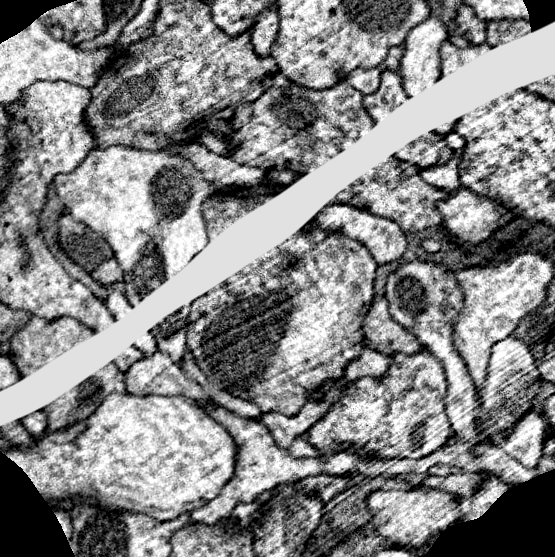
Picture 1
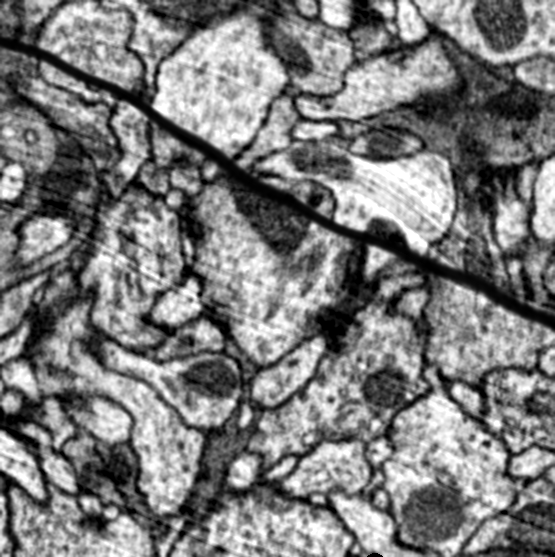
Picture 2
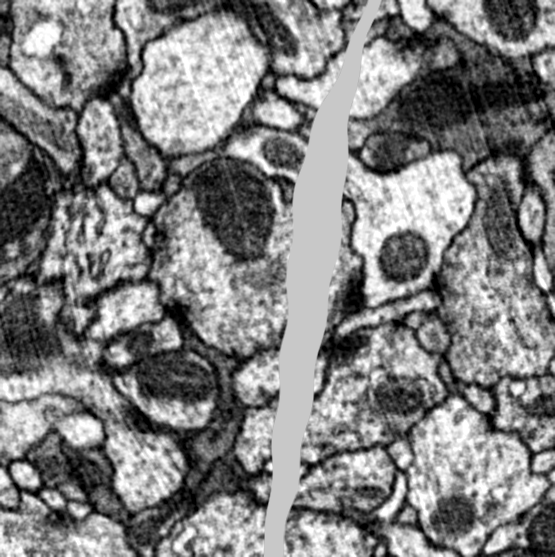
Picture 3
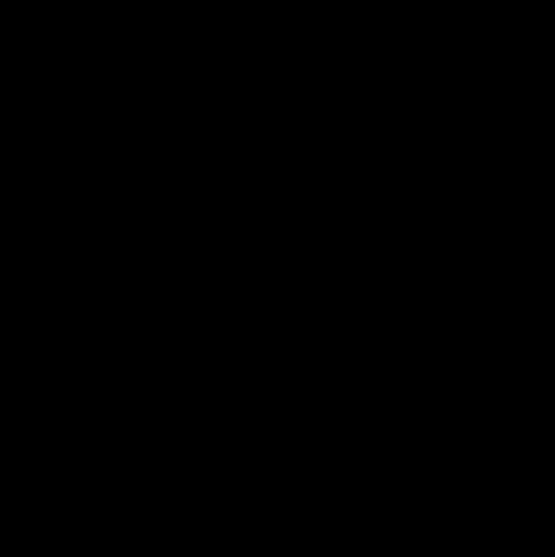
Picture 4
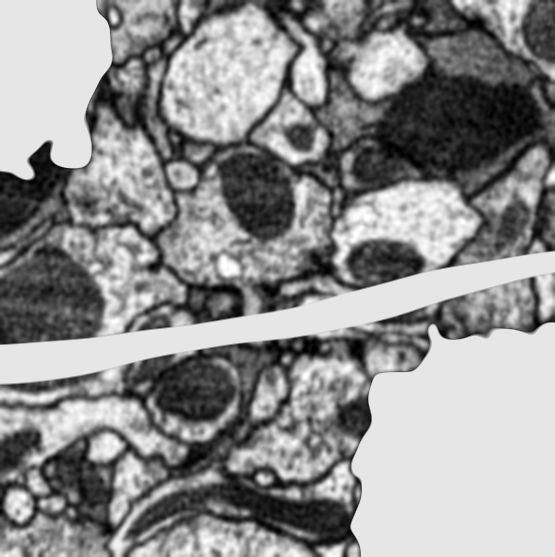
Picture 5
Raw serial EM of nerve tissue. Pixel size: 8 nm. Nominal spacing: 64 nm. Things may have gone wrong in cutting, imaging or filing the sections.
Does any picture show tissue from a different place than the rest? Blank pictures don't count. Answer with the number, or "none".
none

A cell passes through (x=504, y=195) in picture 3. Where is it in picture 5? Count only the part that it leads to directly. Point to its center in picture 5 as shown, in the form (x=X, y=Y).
(x=497, y=315)

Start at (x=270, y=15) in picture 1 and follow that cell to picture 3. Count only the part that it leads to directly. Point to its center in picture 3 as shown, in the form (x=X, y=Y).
(x=481, y=399)

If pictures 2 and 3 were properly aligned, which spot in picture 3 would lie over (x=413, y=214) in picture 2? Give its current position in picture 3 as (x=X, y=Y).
(x=429, y=214)

